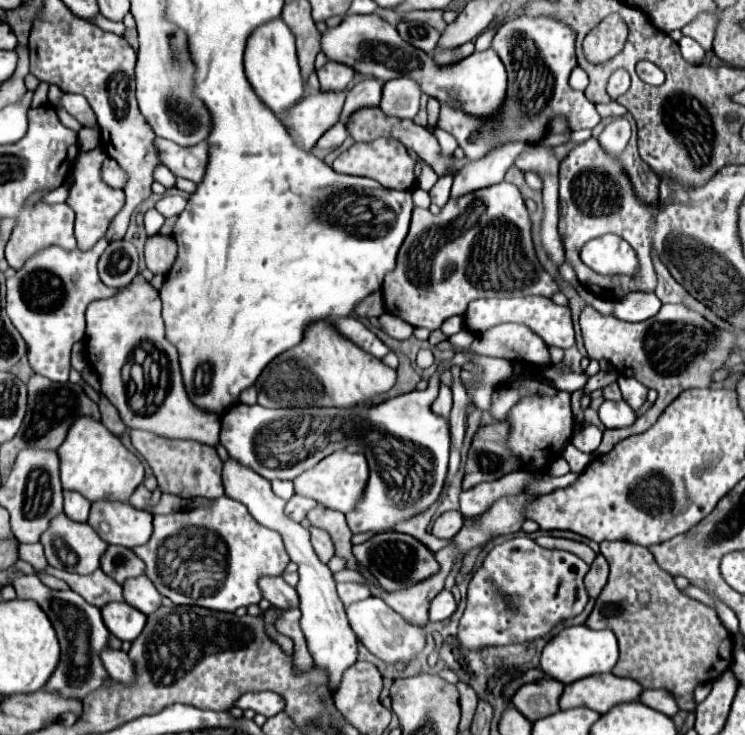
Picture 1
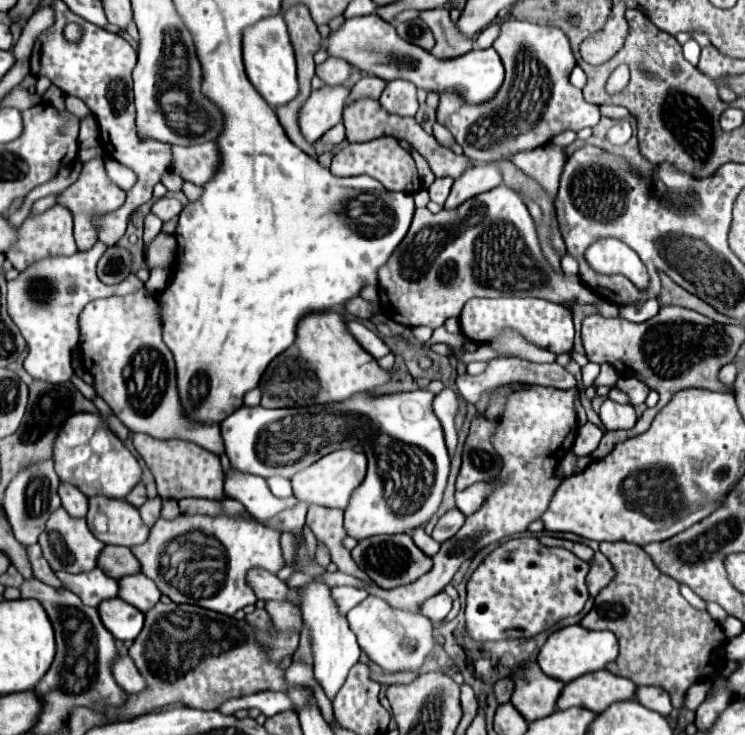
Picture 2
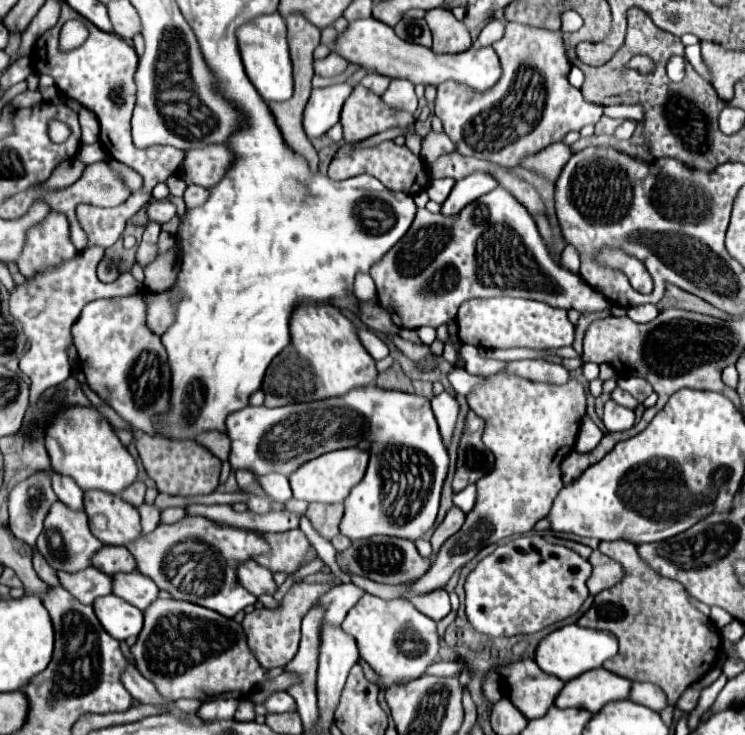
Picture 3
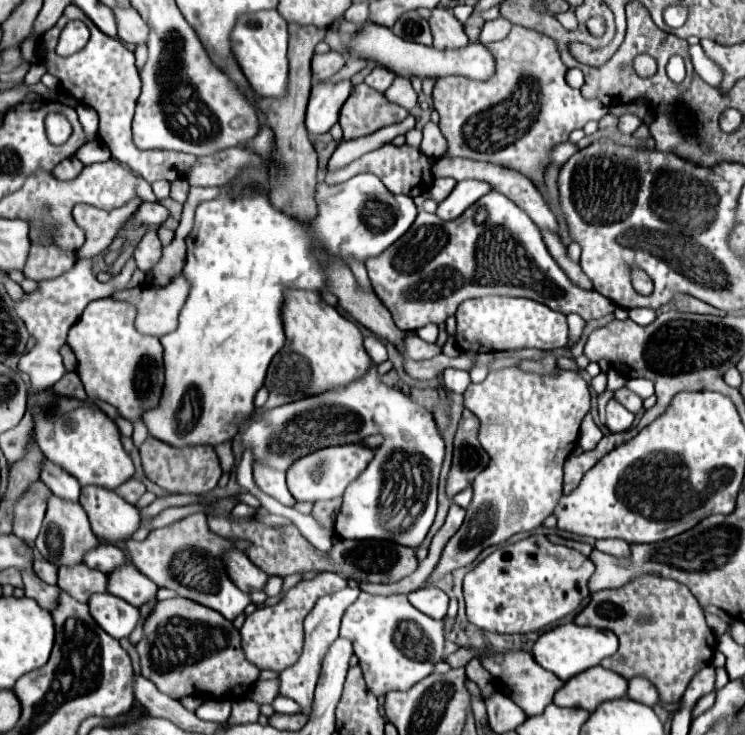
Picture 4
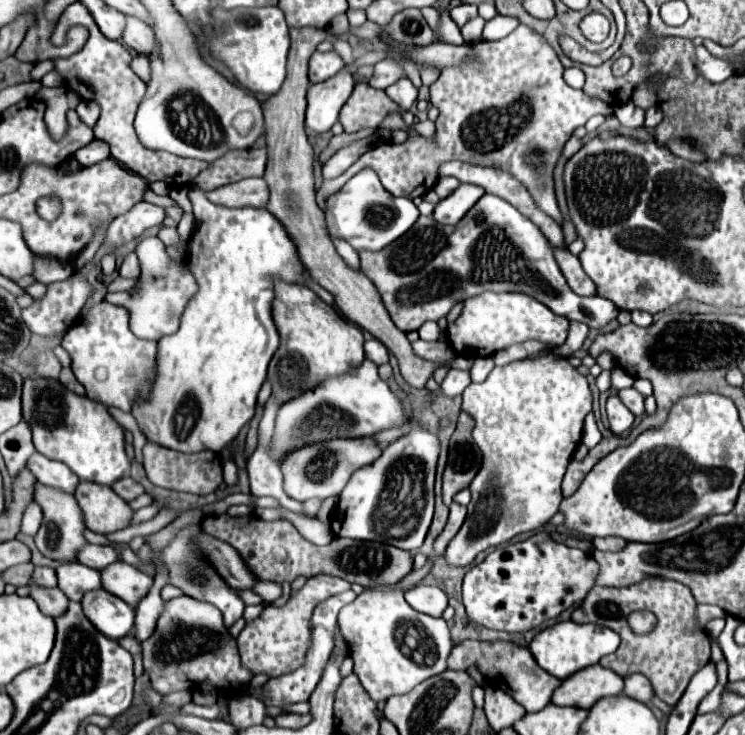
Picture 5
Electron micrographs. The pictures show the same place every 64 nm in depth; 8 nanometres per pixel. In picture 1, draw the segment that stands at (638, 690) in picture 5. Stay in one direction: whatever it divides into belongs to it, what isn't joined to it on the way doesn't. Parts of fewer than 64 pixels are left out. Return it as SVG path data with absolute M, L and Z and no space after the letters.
M644 690L640 702L662 714L668 714L668 716L674 716L678 712L678 704L676 704L674 696L670 696L670 692L666 692L666 690Z

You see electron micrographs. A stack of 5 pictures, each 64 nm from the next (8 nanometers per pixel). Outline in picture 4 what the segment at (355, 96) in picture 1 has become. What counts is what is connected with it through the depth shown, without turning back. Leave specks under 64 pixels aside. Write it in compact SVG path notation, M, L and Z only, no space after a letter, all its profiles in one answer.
M376 66L376 68L364 78L364 82L366 82L370 88L378 90L378 92L386 92L394 78L396 78L396 76L390 74L390 70L382 70L380 66Z

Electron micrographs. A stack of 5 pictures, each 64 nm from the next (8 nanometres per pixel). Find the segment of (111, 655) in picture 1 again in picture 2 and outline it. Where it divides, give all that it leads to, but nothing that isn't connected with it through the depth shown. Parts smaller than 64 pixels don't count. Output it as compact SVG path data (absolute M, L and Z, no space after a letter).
M118 656L114 662L112 662L112 674L114 674L114 680L118 682L118 686L122 690L126 690L128 694L134 694L134 692L140 692L144 690L144 678L140 676L140 672L136 670L134 662L128 658L128 656Z

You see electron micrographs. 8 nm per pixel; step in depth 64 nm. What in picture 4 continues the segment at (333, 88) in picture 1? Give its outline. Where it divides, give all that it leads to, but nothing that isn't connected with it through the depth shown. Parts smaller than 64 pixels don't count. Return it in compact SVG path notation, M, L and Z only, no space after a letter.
M330 50L328 54L316 54L312 58L312 74L316 80L326 80L334 76L344 64L346 64L346 58L340 52Z

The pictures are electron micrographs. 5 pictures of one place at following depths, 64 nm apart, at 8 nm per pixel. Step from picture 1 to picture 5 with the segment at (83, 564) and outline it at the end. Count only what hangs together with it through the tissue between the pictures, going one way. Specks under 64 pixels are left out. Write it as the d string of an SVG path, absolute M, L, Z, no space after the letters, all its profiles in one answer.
M40 482L36 484L34 488L34 500L42 506L44 510L44 520L42 520L42 526L36 534L36 548L50 560L58 560L58 562L70 562L70 560L76 560L76 554L88 544L84 532L88 530L86 528L86 522L84 522L84 516L82 516L82 510L76 502L74 496L68 496L68 494L62 494L60 490L50 490L48 486L42 486Z

